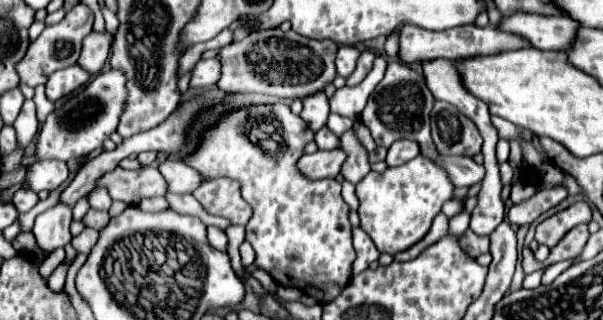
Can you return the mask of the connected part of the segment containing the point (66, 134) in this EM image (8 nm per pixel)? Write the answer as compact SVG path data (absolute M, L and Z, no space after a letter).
M109 69L105 73L99 73L83 91L75 93L73 97L61 99L39 131L39 139L35 143L37 159L69 161L101 147L103 141L109 139L111 133L115 133L121 113L125 111L127 95L129 91L125 91L125 73L121 73L119 69Z

